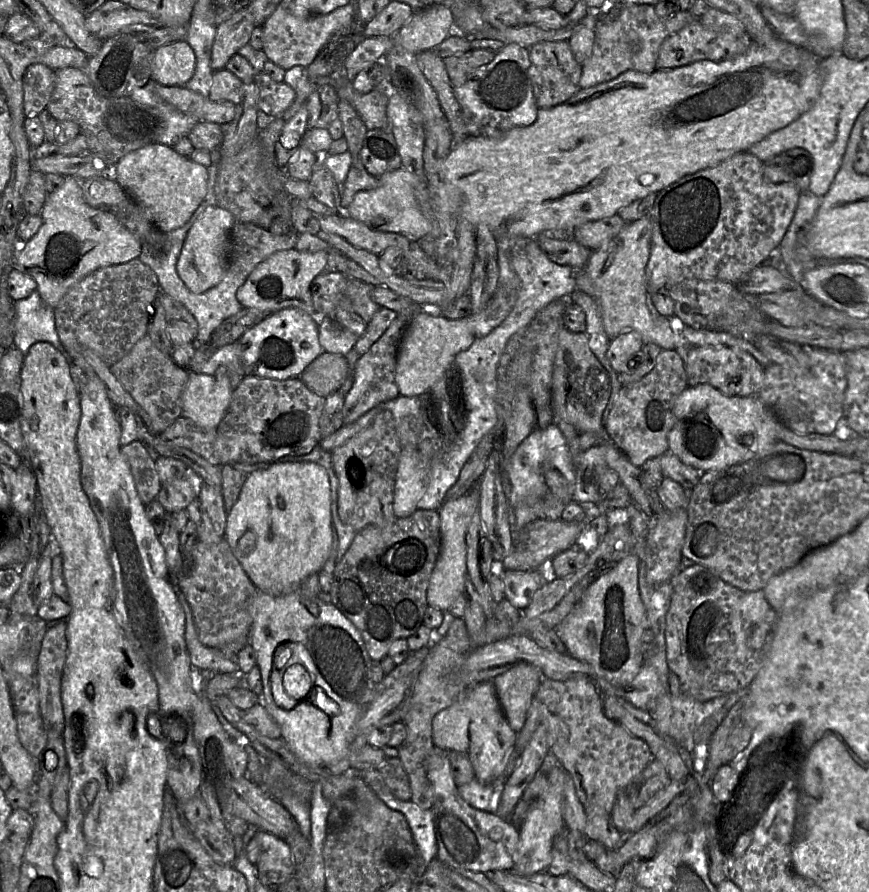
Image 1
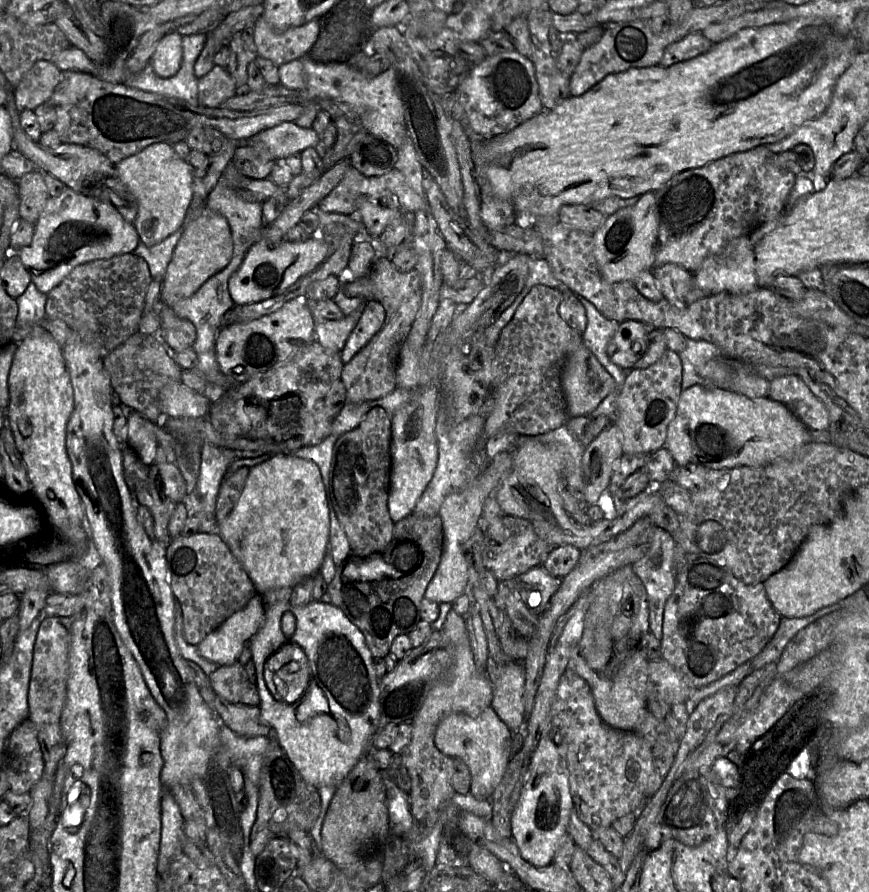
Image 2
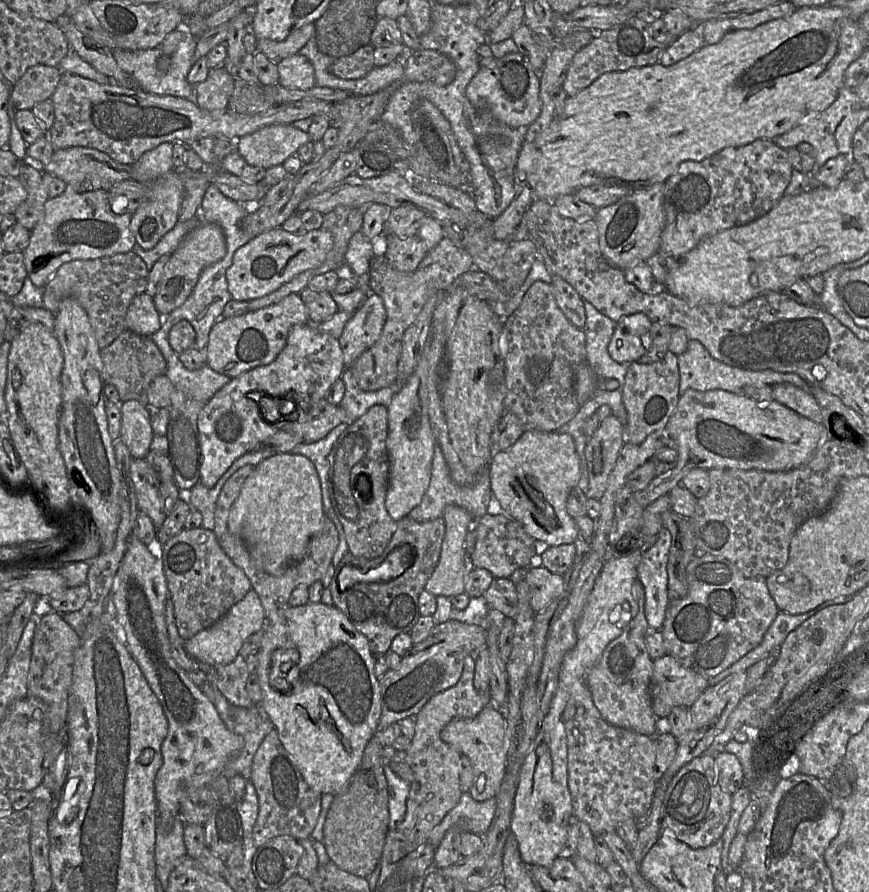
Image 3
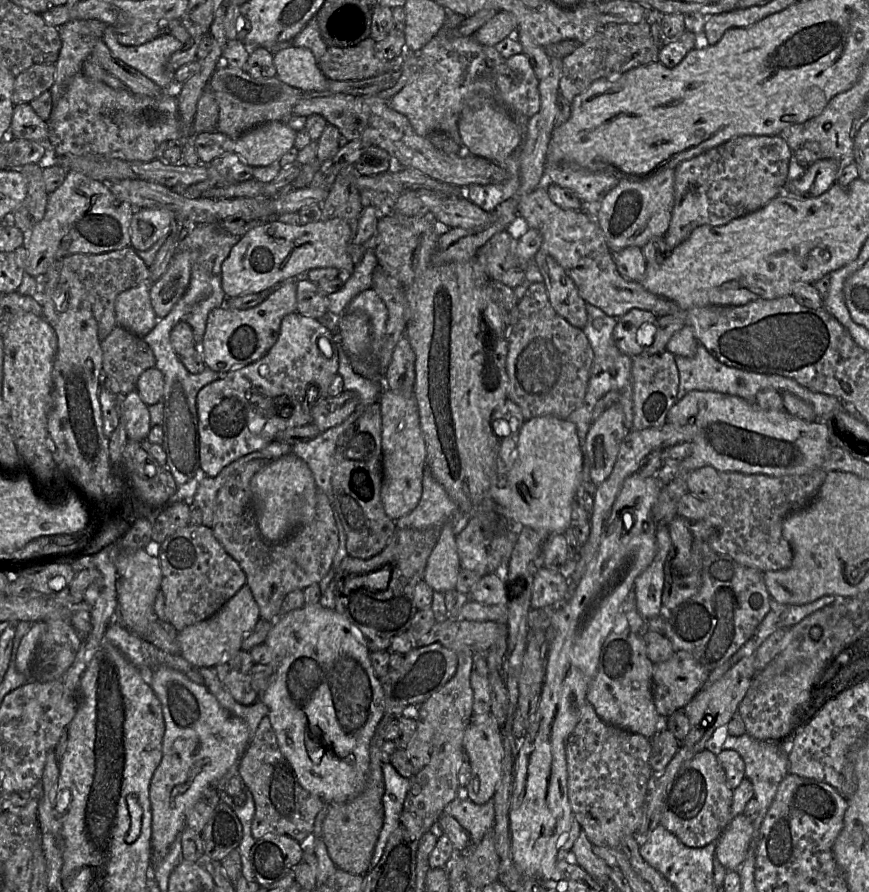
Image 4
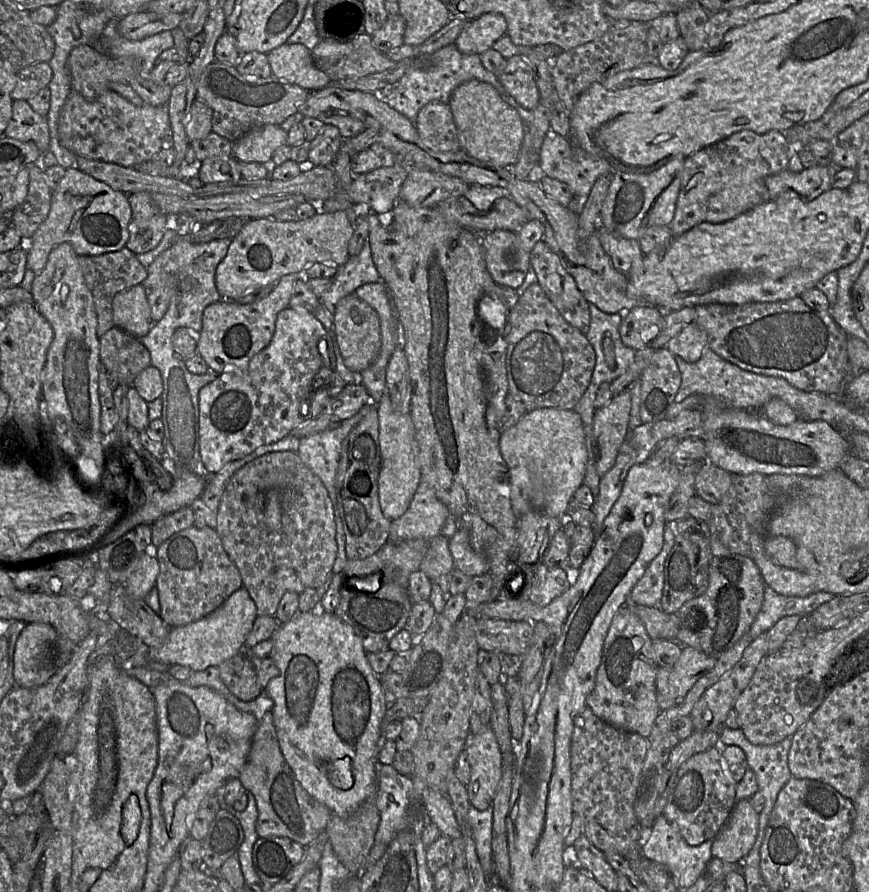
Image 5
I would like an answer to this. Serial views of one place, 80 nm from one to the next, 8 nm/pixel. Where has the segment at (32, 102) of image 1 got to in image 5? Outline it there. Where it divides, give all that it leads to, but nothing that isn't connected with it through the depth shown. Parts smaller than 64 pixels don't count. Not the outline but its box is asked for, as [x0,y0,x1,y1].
[11,62,52,100]

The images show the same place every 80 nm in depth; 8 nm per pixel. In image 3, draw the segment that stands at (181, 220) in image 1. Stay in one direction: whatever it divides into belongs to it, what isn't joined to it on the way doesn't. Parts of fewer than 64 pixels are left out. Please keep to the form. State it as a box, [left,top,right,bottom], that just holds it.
[130,142,184,250]

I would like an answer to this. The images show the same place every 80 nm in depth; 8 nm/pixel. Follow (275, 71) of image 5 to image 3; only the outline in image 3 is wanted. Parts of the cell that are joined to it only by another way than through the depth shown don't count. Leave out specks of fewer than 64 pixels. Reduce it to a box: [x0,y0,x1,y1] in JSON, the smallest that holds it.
[277,53,316,90]

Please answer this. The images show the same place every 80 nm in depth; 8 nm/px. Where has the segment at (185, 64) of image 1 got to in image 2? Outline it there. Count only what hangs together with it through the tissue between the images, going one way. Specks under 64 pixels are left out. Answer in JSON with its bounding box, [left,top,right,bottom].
[151,32,183,78]

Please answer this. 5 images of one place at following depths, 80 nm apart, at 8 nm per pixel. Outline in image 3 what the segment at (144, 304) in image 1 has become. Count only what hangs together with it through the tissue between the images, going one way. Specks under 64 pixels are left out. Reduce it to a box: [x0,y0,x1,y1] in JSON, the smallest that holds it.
[43,251,149,350]

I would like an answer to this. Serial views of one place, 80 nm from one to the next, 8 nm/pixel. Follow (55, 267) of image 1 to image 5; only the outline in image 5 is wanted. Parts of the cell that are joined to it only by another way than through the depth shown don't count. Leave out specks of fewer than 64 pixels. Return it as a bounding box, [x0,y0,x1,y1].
[25,167,132,273]

